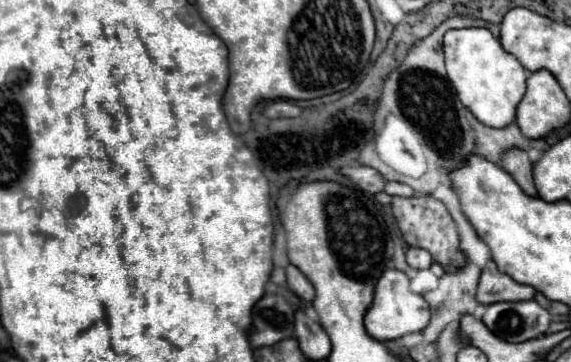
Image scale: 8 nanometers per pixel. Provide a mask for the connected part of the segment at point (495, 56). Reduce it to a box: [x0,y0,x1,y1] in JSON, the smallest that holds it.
[445,28,525,128]

